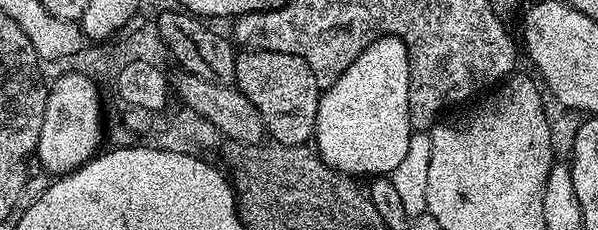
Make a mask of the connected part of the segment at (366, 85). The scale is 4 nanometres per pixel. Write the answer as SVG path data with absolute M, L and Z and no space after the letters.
M378 37L338 75L333 85L320 94L314 149L331 169L336 169L353 179L371 178L373 175L390 175L406 156L411 135L414 132L408 110L410 91L409 51L400 37Z

